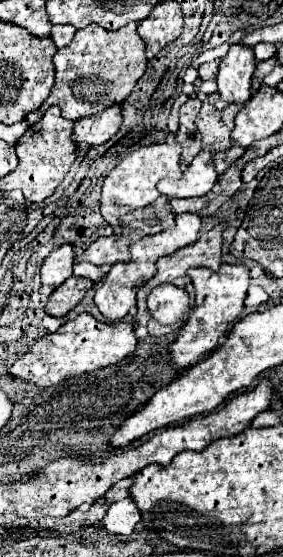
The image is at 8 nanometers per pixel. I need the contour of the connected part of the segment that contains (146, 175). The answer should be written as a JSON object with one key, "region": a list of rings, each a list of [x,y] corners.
{"region":[[[151,144],[151,146],[143,146],[139,150],[135,150],[133,154],[129,154],[127,158],[123,158],[105,178],[103,182],[103,190],[101,190],[101,216],[105,218],[105,222],[117,230],[121,226],[121,216],[137,210],[137,208],[145,208],[149,204],[153,204],[159,198],[157,192],[157,182],[161,178],[179,178],[181,172],[181,146],[179,144]]]}

